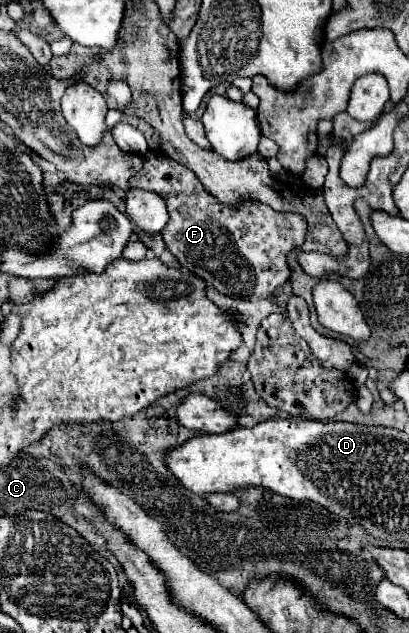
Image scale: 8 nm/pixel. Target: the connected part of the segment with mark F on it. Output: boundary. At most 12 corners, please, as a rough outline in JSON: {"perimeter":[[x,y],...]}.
{"perimeter":[[155,152],[131,188],[165,200],[183,268],[237,300],[273,298],[301,214],[221,204]]}

